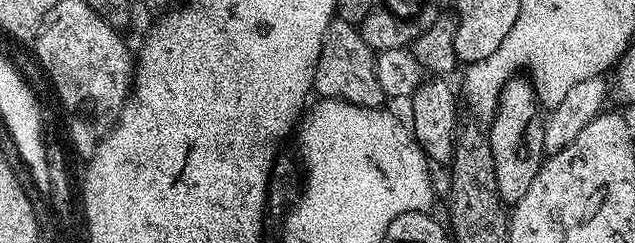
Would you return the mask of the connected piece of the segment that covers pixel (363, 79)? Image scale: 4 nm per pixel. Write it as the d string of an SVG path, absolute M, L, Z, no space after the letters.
M339 18L333 19L324 36L312 87L315 95L325 100L345 100L367 108L379 108L385 103L384 87L376 71L376 53L364 41L357 25Z

